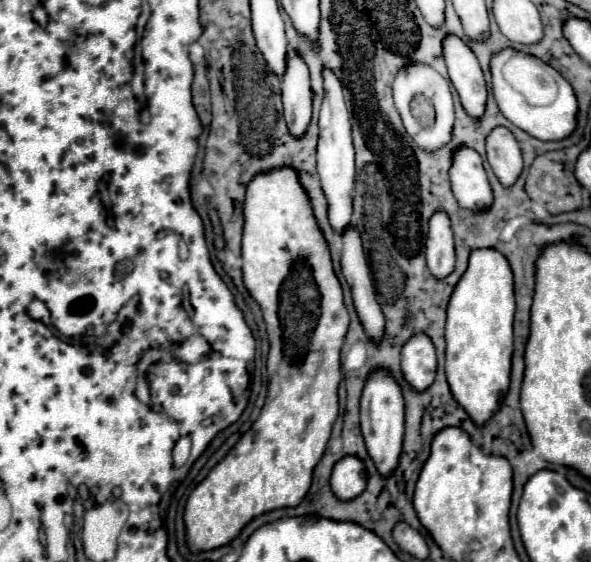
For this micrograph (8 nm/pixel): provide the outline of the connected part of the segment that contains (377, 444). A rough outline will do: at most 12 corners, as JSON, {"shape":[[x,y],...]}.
{"shape":[[379,367],[361,393],[361,431],[381,475],[403,445],[405,401]]}

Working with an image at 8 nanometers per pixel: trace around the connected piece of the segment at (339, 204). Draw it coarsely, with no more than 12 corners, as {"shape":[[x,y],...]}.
{"shape":[[323,69],[317,171],[329,223],[353,219],[355,151],[343,85]]}

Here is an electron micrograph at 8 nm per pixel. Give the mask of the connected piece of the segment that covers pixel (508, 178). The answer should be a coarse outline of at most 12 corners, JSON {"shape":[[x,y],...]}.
{"shape":[[507,127],[487,135],[487,161],[503,185],[523,169],[521,149]]}

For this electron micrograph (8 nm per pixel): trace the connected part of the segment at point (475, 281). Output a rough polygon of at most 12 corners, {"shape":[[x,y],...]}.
{"shape":[[471,251],[447,307],[445,371],[479,425],[509,389],[513,273]]}

